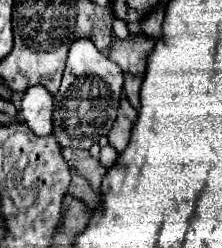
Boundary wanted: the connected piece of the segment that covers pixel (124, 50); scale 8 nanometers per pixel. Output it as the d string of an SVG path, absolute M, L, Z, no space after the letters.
M134 35L126 41L116 41L108 53L108 59L118 63L124 73L124 93L134 109L140 109L140 85L144 79L146 57L154 47L154 39L146 35Z

